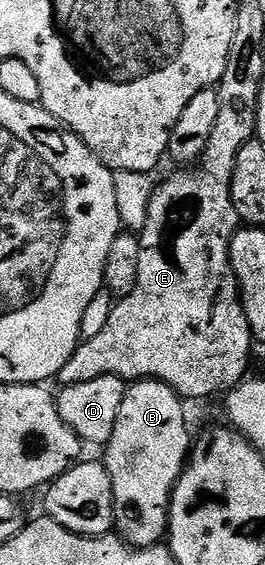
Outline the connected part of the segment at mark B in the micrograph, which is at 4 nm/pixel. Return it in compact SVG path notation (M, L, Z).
M159 380L134 381L121 402L113 438L105 445L107 453L101 456L113 486L114 531L133 548L153 548L166 537L171 492L193 447L183 404L168 384Z

